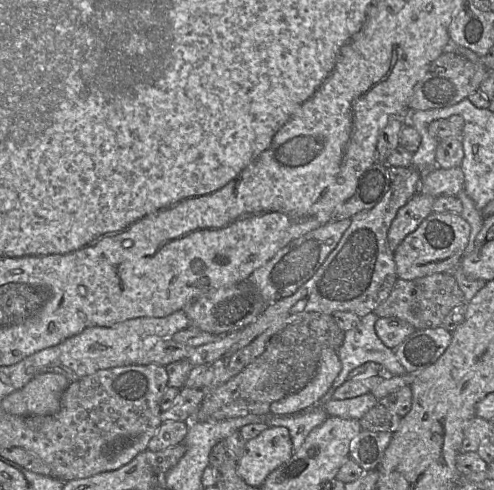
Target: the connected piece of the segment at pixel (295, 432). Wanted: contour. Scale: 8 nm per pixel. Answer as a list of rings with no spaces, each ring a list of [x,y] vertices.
[[[320,404],[292,416],[269,416],[265,420],[268,426],[286,427],[291,436],[293,453],[303,445],[307,435],[320,426],[328,415]]]

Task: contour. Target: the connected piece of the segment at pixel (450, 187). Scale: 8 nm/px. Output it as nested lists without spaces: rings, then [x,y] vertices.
[[[461,167],[437,168],[428,171],[421,179],[419,192],[437,198],[457,196],[464,188],[464,174]]]

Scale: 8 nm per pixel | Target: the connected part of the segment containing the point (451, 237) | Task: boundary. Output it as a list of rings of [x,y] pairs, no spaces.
[[[430,213],[393,251],[397,278],[413,280],[435,273],[451,272],[459,265],[464,255],[469,234],[470,225],[459,214]]]

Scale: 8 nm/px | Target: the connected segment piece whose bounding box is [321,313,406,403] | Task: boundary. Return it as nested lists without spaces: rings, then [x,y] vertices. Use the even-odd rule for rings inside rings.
[[[369,313],[360,319],[355,329],[344,331],[344,340],[338,349],[341,371],[321,399],[321,403],[331,400],[334,391],[347,380],[349,373],[365,363],[373,362],[381,365],[387,376],[406,374],[394,350],[384,346],[377,337],[374,329],[377,319],[374,313]]]

